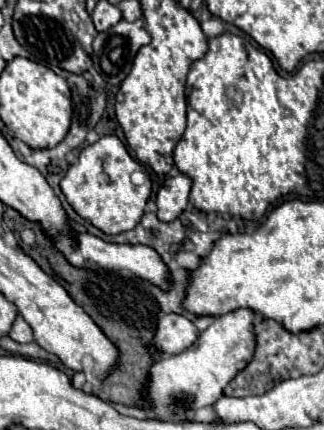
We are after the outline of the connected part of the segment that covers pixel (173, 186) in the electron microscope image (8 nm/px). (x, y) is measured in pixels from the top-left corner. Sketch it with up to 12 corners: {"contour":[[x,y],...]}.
{"contour":[[167,178],[157,192],[157,218],[179,218],[189,202],[191,180]]}

